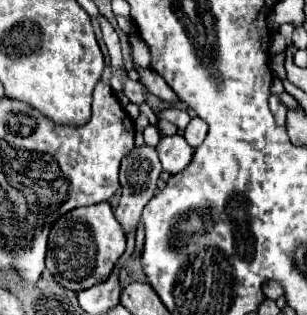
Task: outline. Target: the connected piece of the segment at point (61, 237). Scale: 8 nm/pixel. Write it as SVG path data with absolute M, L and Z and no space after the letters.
M107 202L81 206L63 214L53 224L49 232L45 264L61 286L73 292L81 292L95 286L97 282L103 282L111 274L117 258L125 252L125 244L125 234L121 234L121 226Z

